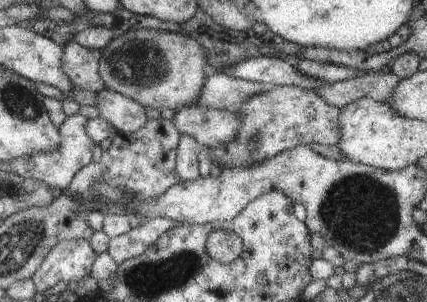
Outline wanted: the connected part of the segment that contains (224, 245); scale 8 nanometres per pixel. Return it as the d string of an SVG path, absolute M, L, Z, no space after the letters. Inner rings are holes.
M216 229L209 235L206 248L214 260L232 263L243 253L245 239L234 231Z

